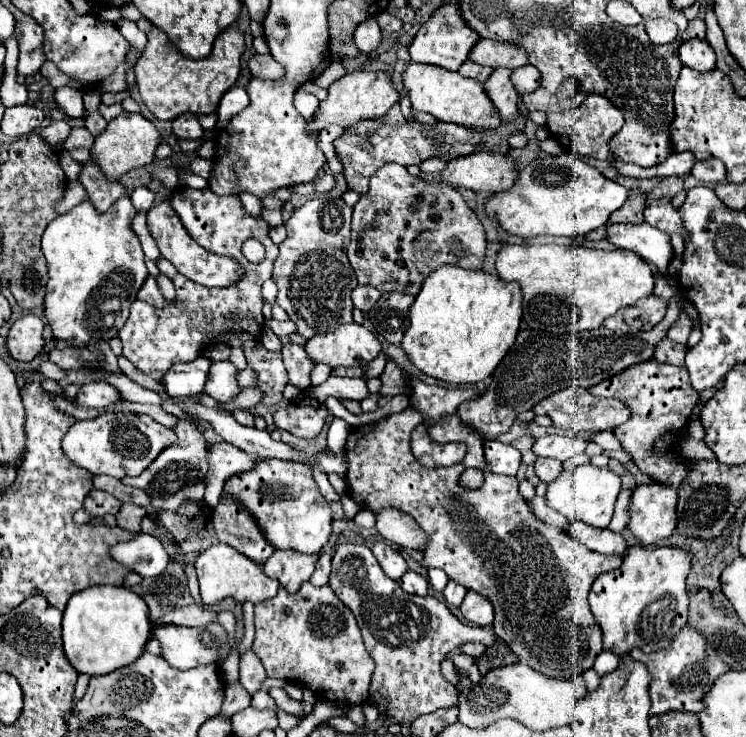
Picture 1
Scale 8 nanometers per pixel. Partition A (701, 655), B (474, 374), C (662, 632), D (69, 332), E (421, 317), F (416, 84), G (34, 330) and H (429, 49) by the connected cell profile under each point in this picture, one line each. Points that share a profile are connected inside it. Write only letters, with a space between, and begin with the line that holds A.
A
B E
C
D
F
G
H

